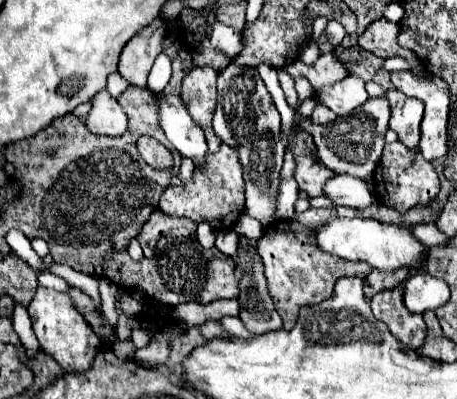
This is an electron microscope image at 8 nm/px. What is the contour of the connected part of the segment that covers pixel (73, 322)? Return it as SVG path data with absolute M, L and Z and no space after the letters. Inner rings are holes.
M39 287L27 309L29 309L33 331L39 339L41 349L49 353L65 371L87 371L89 363L99 351L101 341L93 333L91 325L85 321L83 313L73 305L69 293L59 293L53 289Z

